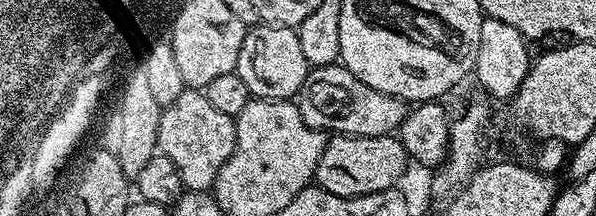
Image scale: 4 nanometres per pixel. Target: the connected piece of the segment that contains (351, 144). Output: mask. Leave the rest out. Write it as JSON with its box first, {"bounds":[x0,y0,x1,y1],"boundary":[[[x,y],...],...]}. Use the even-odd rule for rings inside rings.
{"bounds":[314,134,408,197],"boundary":[[[332,134],[324,142],[321,161],[317,161],[314,182],[337,197],[363,196],[396,188],[408,163],[407,150],[398,136],[357,137]]]}

